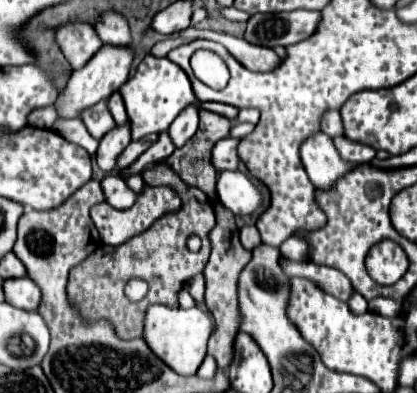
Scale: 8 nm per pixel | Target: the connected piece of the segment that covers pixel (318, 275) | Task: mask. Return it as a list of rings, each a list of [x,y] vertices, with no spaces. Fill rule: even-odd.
[[[280,257],[280,265],[282,265],[282,271],[288,275],[288,277],[304,277],[304,279],[310,279],[314,281],[316,285],[322,285],[322,289],[326,289],[326,293],[334,293],[334,297],[342,299],[342,301],[348,301],[350,293],[354,293],[354,287],[350,283],[350,279],[334,269],[334,267],[326,267],[326,265],[316,265],[316,263],[302,263],[302,261],[290,261],[286,257]]]

